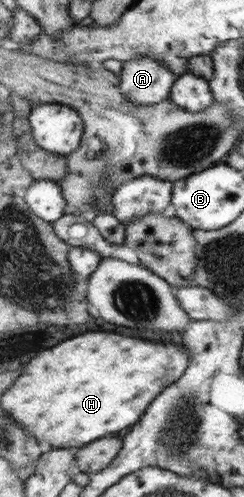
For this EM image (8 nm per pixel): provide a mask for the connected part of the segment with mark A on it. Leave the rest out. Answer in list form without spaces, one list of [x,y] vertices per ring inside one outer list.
[[[141,57],[122,63],[121,90],[140,105],[163,103],[172,94],[178,76],[159,59]]]

